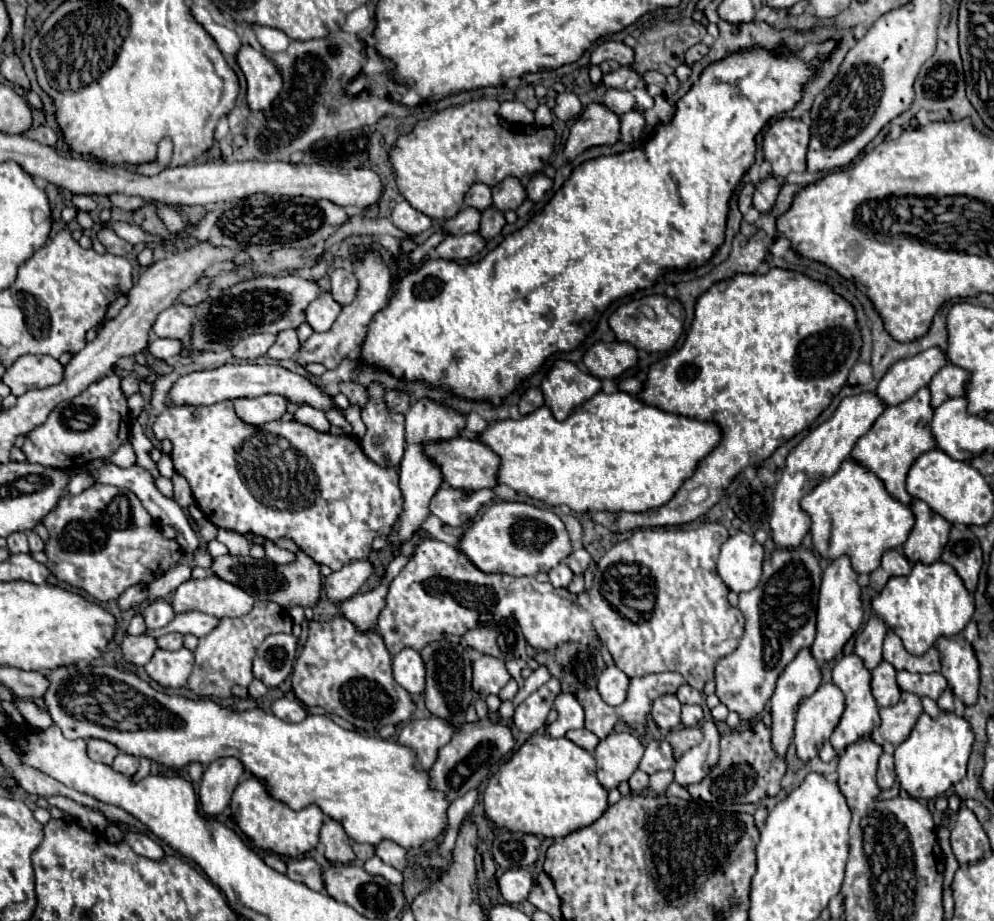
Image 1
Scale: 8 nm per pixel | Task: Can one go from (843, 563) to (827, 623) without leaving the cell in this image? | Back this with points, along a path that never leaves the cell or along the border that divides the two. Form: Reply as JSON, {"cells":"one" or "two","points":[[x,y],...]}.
{"cells":"one","points":[[839,584]]}

